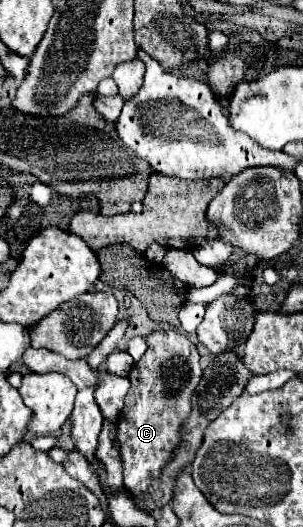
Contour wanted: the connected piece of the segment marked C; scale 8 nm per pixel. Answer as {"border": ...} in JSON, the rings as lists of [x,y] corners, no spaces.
{"border":[[[173,329],[153,331],[145,337],[145,341],[147,341],[145,355],[129,371],[131,389],[125,397],[125,407],[119,415],[121,419],[117,425],[124,485],[131,495],[147,493],[147,485],[151,485],[151,481],[159,477],[163,465],[167,465],[167,461],[171,459],[171,453],[179,447],[179,425],[187,419],[187,413],[191,413],[191,393],[195,391],[195,385],[201,381],[201,375],[203,375],[203,369],[199,363],[199,351],[187,339],[187,335]]]}

